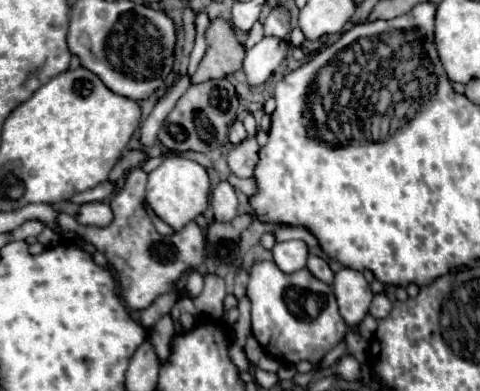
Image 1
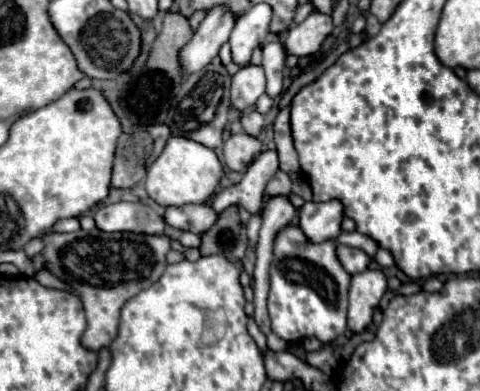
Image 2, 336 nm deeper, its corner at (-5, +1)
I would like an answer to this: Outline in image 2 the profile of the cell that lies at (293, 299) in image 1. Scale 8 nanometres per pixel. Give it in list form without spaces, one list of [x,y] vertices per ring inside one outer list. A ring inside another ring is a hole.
[[[287,226],[275,240],[275,260],[271,264],[269,318],[273,332],[285,342],[315,336],[321,342],[333,340],[347,330],[347,292],[351,276],[341,268],[333,242],[311,244],[297,226]]]

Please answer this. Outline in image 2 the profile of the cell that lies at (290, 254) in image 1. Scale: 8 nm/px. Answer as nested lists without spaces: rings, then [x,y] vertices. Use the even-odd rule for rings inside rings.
[[[339,200],[305,202],[299,210],[299,228],[313,244],[335,240],[341,232],[343,206]]]

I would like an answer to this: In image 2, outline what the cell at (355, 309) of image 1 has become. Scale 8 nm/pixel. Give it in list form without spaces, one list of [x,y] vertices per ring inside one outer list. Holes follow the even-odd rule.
[[[365,270],[351,278],[349,288],[349,314],[347,328],[351,332],[363,332],[373,318],[379,300],[387,290],[387,278],[381,270]]]

